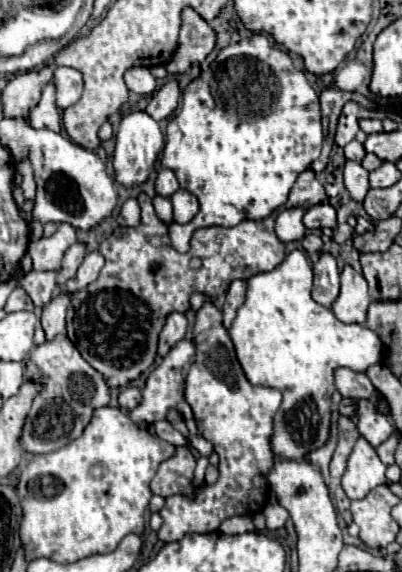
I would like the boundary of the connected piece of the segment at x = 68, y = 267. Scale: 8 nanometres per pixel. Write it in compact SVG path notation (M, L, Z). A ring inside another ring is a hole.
M76 242L74 246L68 248L68 252L64 254L64 260L62 260L62 268L58 270L58 278L56 278L58 286L64 286L70 278L76 276L76 270L78 270L80 262L84 260L84 254L86 254L86 250L84 250L84 244L80 244L80 242Z

